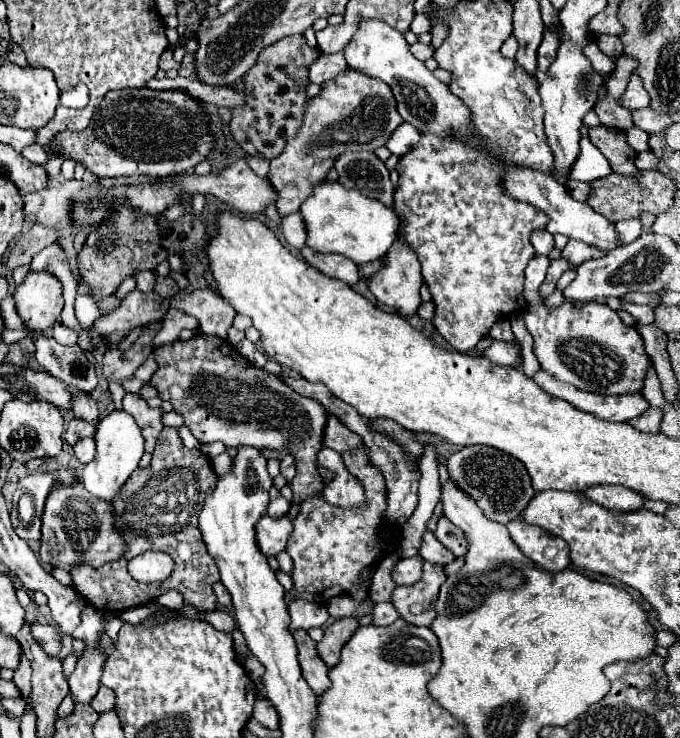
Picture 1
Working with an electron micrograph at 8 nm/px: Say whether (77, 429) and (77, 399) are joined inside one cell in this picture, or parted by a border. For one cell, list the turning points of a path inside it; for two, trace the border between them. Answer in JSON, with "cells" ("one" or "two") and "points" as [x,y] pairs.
{"cells":"two","points":[[75,419],[82,419],[88,422],[97,422]]}

